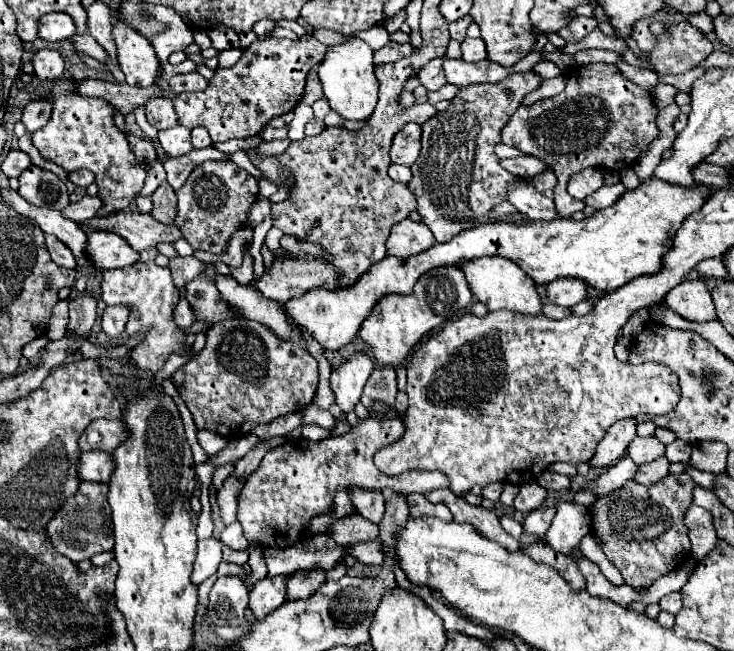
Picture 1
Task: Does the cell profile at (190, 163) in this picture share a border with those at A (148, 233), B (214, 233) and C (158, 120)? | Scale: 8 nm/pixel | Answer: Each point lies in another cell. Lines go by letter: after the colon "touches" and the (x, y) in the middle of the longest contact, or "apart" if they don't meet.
A: apart
B: touches (197, 166)
C: apart

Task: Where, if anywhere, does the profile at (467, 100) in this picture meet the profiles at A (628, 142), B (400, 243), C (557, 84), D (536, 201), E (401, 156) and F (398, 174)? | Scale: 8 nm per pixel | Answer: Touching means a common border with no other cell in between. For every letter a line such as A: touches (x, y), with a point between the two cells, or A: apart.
A: touches (508, 120)
B: touches (429, 229)
C: touches (531, 92)
D: touches (506, 187)
E: touches (420, 146)
F: touches (411, 174)

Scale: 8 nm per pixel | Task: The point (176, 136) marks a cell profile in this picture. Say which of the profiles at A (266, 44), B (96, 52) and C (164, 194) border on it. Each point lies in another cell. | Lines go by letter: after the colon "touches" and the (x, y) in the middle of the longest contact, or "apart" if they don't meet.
A: touches (185, 126)
B: apart
C: apart

